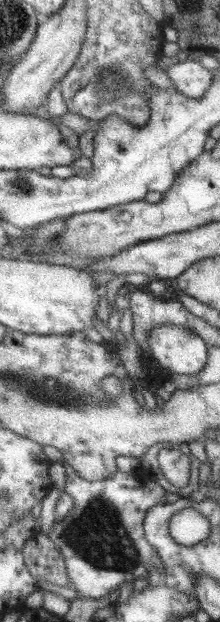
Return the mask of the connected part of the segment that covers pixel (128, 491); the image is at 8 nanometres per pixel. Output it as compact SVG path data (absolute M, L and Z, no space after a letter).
M68 461L65 466L69 474L66 490L75 498L76 506L70 516L63 521L56 522L50 536L56 540L63 557L67 560L73 588L79 590L81 596L86 598L105 598L109 594L115 598L121 586L125 586L127 582L137 580L141 576L150 576L155 567L160 568L164 580L168 571L159 555L159 550L151 544L147 537L146 521L153 508L167 503L168 491L166 488L159 483L144 482L138 474L129 474L123 470L119 470L113 479L95 482L83 478Z

